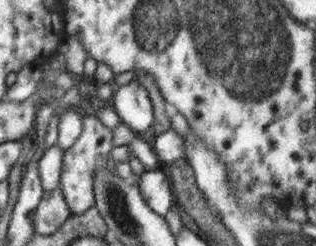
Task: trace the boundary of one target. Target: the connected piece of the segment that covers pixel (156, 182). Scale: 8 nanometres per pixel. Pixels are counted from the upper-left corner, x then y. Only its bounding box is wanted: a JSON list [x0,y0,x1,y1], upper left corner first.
[138,170,174,216]

